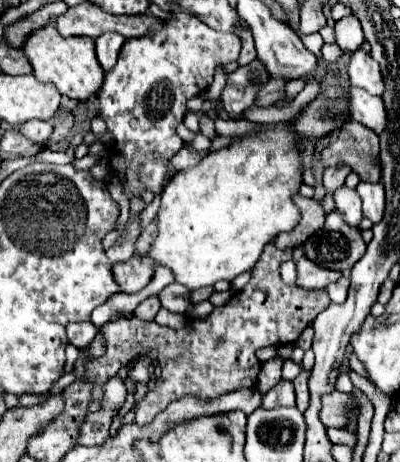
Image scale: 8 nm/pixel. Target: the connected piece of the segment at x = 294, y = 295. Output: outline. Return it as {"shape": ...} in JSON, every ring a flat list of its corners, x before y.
{"shape":[[269,242,253,268,251,282,225,306,213,308,213,312,205,318,187,322,181,330,141,320,133,320,131,328,131,318,107,322,107,326,99,328,99,334,105,340,105,354,101,358,91,358,87,354,87,348,79,348,79,358,73,368,77,380,91,384,91,402,87,406,87,412,101,410,105,384,109,382,109,378,113,378,123,366,127,366,131,358,135,358,135,354,141,352,153,352,159,358,161,376,157,378,155,388,149,390,141,398,141,402,133,406,133,422,137,426,151,424,161,410,183,396,215,400,239,388,253,388,261,370,261,362,257,360,255,352,273,344,293,344,301,336,305,326,309,326,315,316,331,302,325,290,291,288,281,280,279,266,289,260,289,256,293,256,291,248,279,250,273,242]]}

